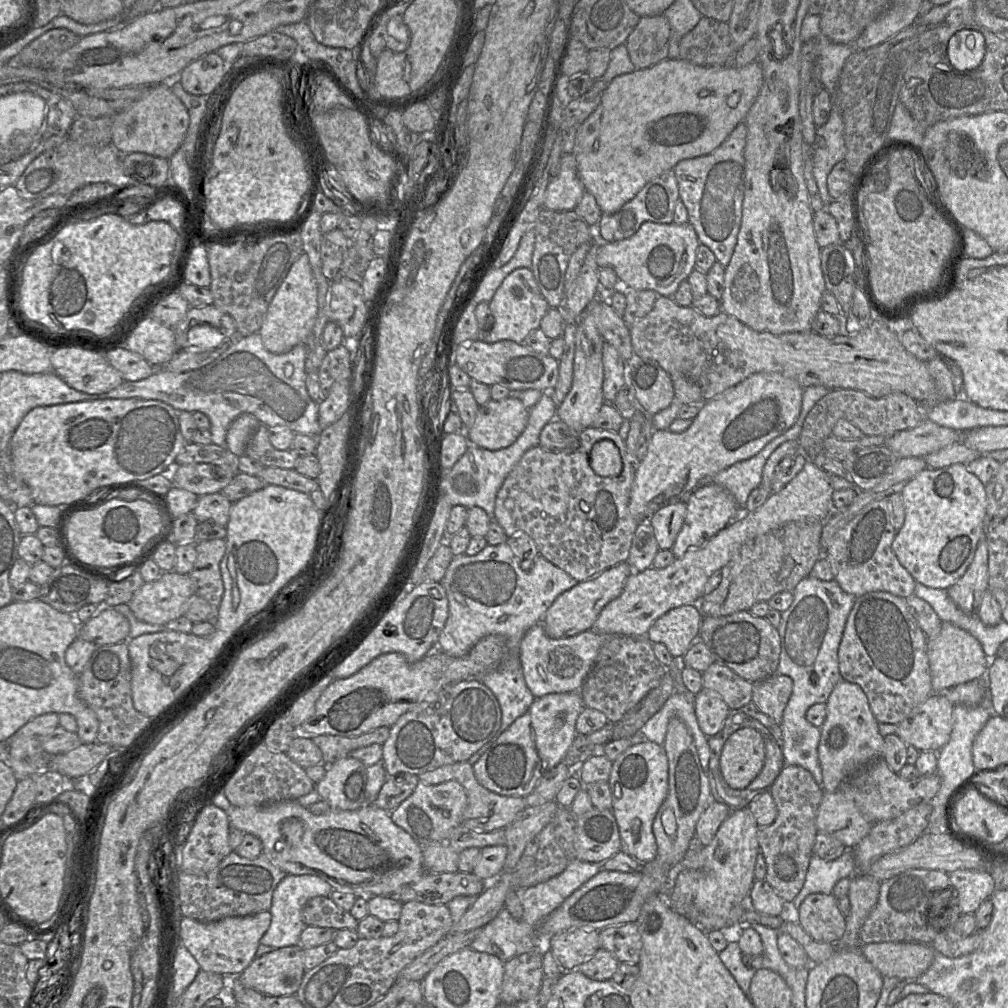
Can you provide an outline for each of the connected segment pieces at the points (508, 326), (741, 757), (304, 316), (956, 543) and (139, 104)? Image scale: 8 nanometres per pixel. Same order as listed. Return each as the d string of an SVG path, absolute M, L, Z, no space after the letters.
M521 267L513 270L502 281L489 302L489 309L494 317L494 324L485 342L494 343L500 340L511 340L521 344L532 331L540 327L540 322L550 306L542 296L530 268Z
M741 728L727 739L720 757L726 783L733 789L745 789L758 776L765 760L765 743L754 728Z
M303 252L291 265L268 306L258 331L264 347L271 353L283 354L294 346L305 343L315 324L317 312L317 286L308 255Z
M964 464L926 468L902 489L905 521L892 549L899 563L916 582L936 589L948 589L966 572L980 539L986 534L988 517L985 485Z
M168 84L150 86L138 101L113 116L111 144L119 154L143 152L152 156L170 159L184 140L189 122L187 108L173 94Z

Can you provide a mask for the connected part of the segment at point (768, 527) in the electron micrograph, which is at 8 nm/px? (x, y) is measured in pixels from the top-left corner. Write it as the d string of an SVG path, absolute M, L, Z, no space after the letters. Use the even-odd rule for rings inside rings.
M813 462L806 463L781 491L771 494L755 511L742 513L703 546L687 551L663 569L651 566L642 572L633 572L626 580L622 593L602 609L590 630L607 635L646 637L647 631L659 617L671 609L703 598L709 577L715 571L722 570L748 541L792 521L825 521L833 511L833 492L830 475Z

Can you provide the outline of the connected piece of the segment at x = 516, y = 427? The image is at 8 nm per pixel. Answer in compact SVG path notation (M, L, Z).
M513 397L495 401L490 399L479 406L476 419L465 434L472 445L489 451L507 448L527 426L529 409Z

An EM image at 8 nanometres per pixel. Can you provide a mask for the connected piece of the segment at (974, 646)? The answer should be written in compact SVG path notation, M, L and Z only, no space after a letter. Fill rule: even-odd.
M943 621L940 632L935 637L927 639L927 654L933 692L946 691L974 679L985 678L992 660L986 656L980 642L973 635Z

